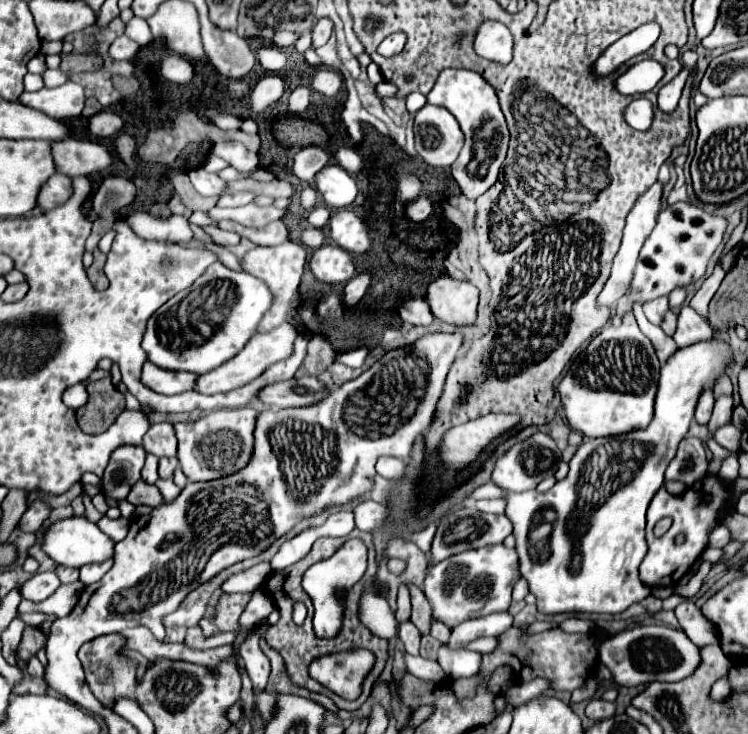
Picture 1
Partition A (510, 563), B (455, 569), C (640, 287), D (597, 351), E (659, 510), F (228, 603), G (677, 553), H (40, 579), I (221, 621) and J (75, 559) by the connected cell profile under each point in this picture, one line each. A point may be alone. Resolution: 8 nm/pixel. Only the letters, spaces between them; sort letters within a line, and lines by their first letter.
A B
C
D
E G
F I
H
J

